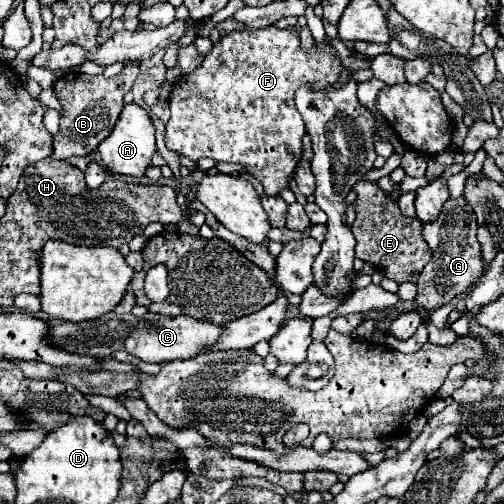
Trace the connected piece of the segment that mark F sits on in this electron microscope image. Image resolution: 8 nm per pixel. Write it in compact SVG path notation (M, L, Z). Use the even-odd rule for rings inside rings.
M270 25L262 31L228 33L212 47L200 67L174 83L168 99L172 117L166 123L166 147L192 161L210 157L218 163L240 163L264 185L266 195L278 195L280 189L288 187L288 179L294 175L302 157L304 123L294 105L296 89L308 85L318 91L322 87L318 81L326 81L326 87L330 87L338 81L342 69L342 61L330 43L316 43L314 49L302 51L300 35L294 27L278 29L276 25Z

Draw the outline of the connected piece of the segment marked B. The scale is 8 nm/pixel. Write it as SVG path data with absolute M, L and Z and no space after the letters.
M128 63L122 73L114 77L92 77L84 73L66 73L55 82L53 90L56 93L64 113L60 117L60 135L54 137L54 159L66 159L70 155L88 155L92 153L98 143L110 135L114 129L114 123L118 121L118 115L124 107L124 95L132 89L134 81L138 77L138 65Z

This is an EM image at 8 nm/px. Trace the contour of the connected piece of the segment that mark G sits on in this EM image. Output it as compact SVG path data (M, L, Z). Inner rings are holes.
M464 197L448 199L438 219L434 223L424 225L422 237L432 249L432 259L422 269L422 275L418 277L418 283L416 283L418 293L414 303L420 309L432 311L442 305L448 305L456 295L464 293L484 273L484 261L482 261L480 243L476 239L476 229L478 225L474 219L474 211Z

